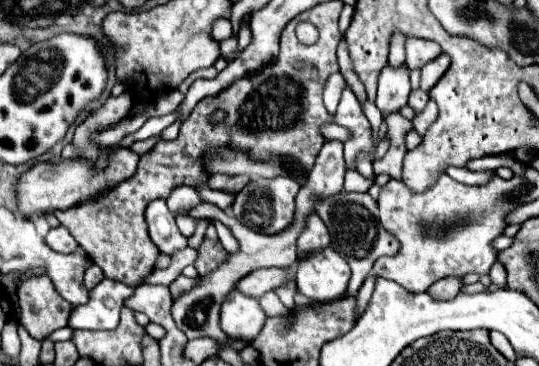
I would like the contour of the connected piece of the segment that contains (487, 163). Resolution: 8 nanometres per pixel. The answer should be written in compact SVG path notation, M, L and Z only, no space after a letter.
M483 156L483 158L477 158L477 160L469 160L467 162L467 168L469 170L495 170L499 166L509 166L515 170L516 175L523 173L523 164L520 161L515 160L513 156Z

